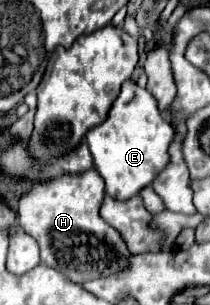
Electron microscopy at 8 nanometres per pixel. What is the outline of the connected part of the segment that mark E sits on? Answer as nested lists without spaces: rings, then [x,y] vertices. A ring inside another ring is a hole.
[[[126,80],[108,112],[106,122],[86,132],[94,168],[106,182],[106,194],[116,200],[126,200],[136,196],[140,188],[152,184],[152,180],[168,164],[168,146],[172,136],[174,130],[168,122],[164,122],[154,96],[146,88],[136,86],[136,82]]]

